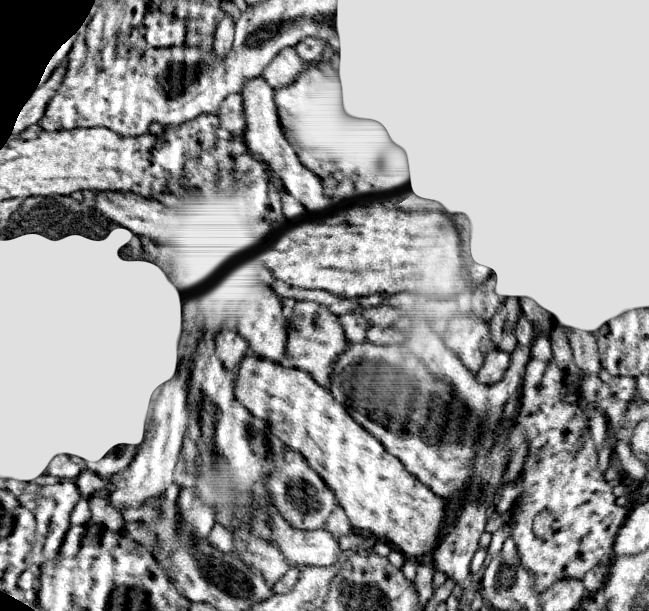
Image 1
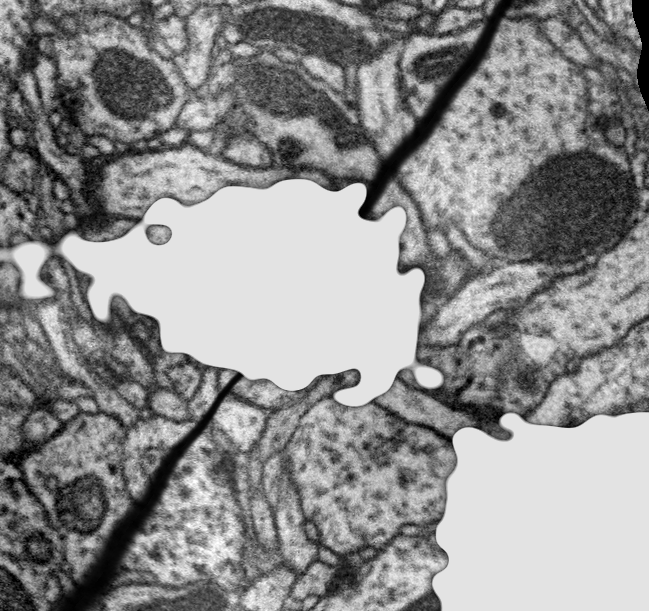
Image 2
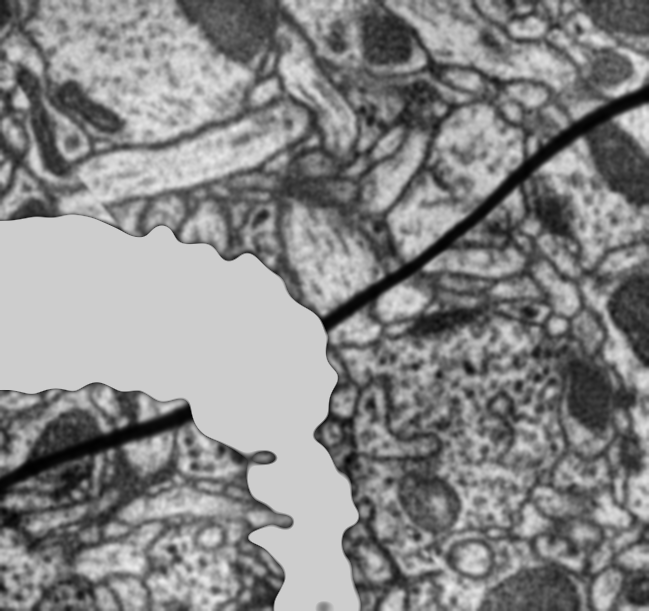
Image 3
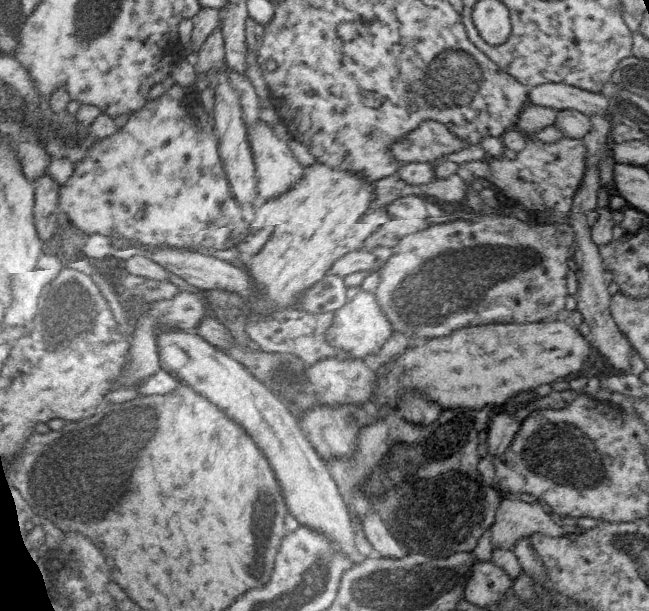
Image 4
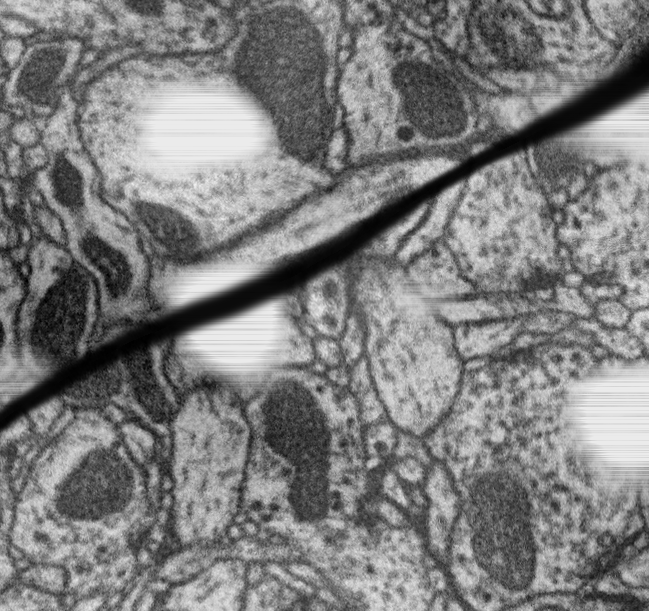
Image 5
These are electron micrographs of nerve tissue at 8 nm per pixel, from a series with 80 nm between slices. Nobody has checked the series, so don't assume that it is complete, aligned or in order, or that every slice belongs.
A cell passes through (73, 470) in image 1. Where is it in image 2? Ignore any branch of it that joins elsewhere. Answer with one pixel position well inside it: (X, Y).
(448, 21)

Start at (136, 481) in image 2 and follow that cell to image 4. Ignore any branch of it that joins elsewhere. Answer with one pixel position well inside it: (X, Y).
(433, 139)

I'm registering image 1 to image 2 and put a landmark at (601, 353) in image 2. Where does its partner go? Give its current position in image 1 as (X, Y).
(123, 128)

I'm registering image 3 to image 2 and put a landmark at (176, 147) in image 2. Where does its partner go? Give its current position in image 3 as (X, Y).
(137, 412)

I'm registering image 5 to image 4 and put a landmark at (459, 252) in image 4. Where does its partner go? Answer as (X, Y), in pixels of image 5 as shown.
(330, 445)

